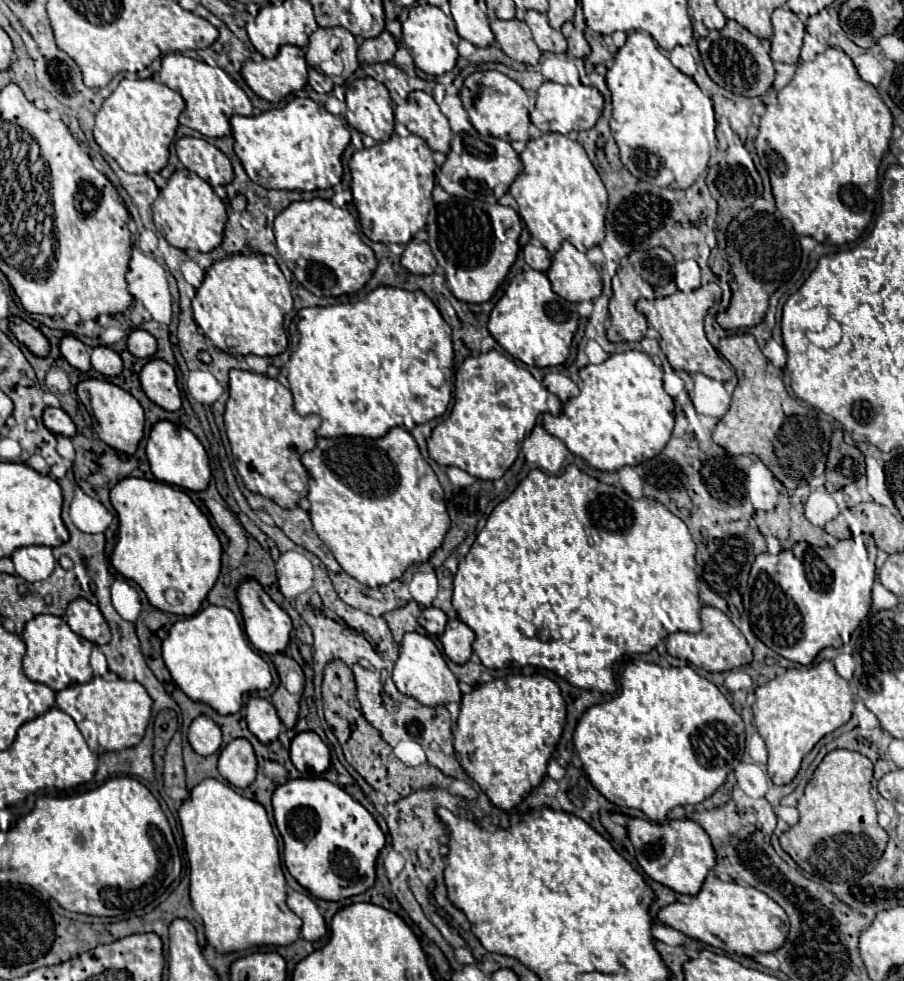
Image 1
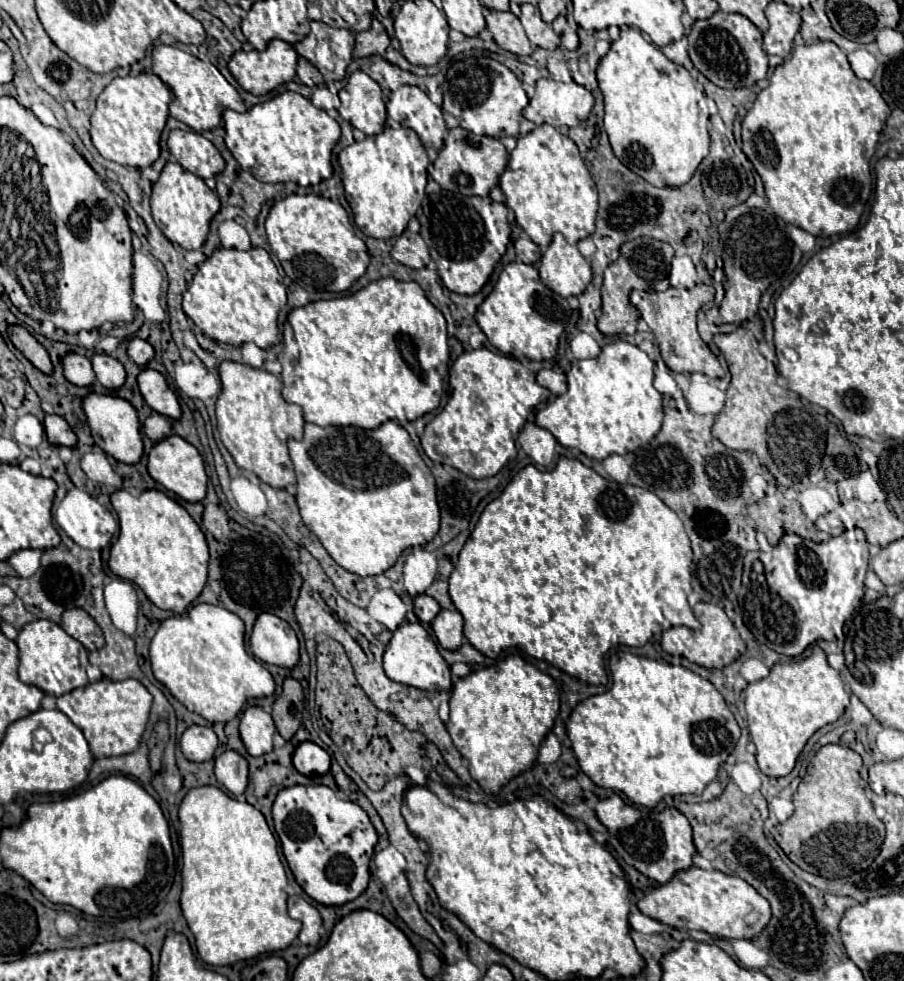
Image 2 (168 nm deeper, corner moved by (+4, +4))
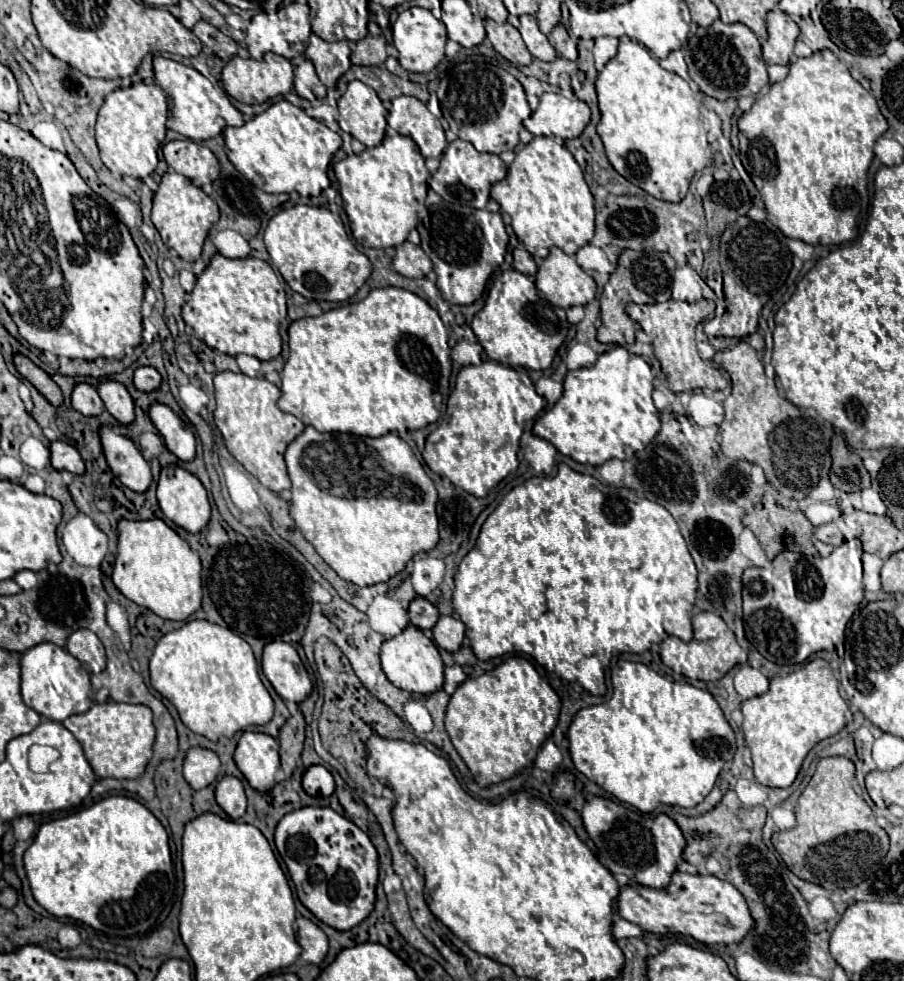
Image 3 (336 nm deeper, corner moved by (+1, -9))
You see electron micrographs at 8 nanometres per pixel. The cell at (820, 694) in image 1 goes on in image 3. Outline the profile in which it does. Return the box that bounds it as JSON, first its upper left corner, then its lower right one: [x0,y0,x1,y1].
[742,659,853,787]

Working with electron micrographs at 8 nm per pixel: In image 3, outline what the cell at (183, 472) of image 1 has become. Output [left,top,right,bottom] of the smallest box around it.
[156,465,210,533]

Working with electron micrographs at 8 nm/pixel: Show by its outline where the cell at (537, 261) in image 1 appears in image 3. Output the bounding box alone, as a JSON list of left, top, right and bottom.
[514,247,536,277]

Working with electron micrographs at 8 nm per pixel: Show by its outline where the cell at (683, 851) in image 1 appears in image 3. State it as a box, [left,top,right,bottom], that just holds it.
[580,797,686,889]

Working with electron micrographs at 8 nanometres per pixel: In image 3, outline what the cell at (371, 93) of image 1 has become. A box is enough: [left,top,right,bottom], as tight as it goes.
[338,81,386,147]

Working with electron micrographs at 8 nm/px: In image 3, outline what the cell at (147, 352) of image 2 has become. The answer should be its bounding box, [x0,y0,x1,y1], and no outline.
[134,367,162,393]

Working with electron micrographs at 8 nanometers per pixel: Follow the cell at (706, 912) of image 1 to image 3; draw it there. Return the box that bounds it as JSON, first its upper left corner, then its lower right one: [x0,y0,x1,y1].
[616,871,754,945]

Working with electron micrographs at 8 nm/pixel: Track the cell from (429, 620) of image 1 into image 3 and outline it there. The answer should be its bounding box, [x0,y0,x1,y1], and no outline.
[408,597,438,631]

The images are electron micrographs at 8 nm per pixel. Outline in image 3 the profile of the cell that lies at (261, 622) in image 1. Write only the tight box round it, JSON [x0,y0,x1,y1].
[262,643,312,703]

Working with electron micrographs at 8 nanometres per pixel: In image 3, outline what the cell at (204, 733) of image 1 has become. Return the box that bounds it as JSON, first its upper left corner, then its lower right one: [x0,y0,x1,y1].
[184,747,220,789]

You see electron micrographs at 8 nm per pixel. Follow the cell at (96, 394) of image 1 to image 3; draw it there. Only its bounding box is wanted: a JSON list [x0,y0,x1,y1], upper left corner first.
[100,427,152,493]

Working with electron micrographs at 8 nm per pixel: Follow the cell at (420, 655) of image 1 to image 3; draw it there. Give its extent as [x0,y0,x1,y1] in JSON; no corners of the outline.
[380,623,444,695]

